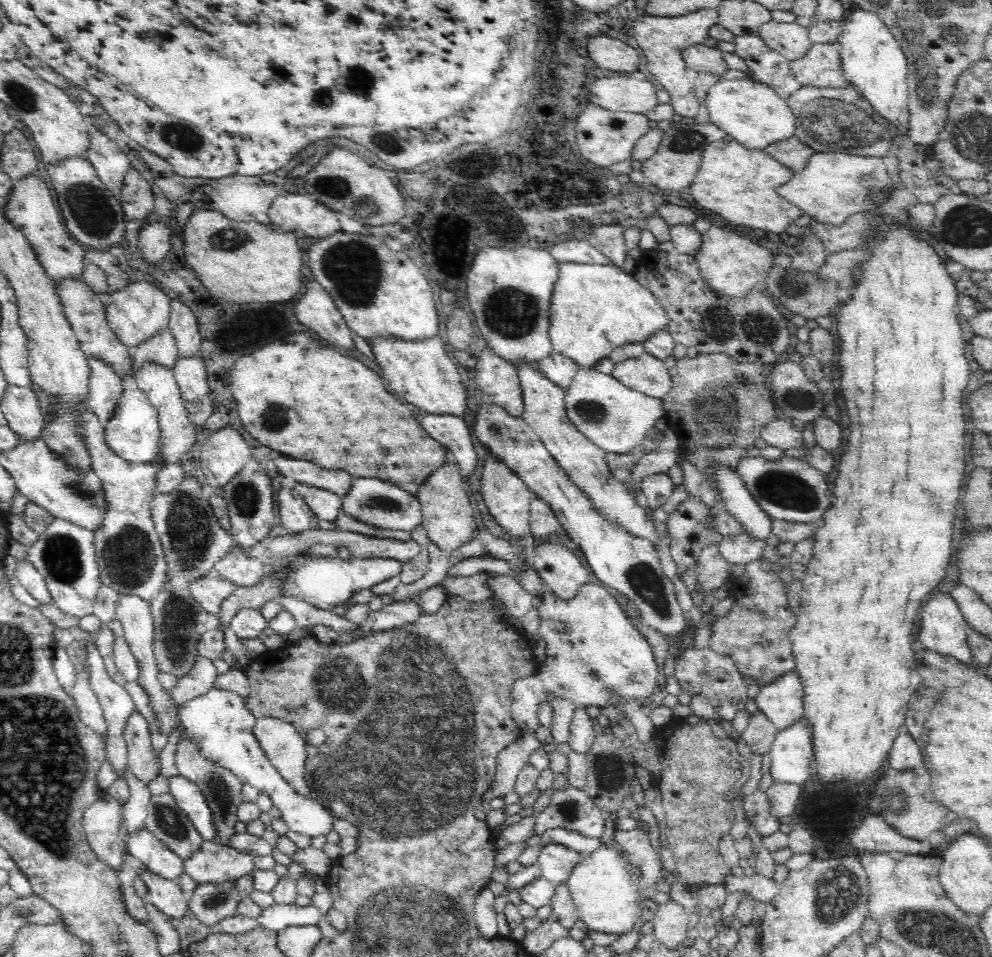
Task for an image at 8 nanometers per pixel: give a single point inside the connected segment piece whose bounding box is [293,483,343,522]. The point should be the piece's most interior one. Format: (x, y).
(327, 505)

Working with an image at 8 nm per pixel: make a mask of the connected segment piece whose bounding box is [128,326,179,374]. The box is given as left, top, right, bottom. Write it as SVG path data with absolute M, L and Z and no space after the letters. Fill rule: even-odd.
M169 326L162 328L160 332L155 333L148 340L144 340L136 346L128 346L128 348L133 356L134 374L144 360L154 360L158 364L168 364L170 368L173 368L179 359L175 336Z

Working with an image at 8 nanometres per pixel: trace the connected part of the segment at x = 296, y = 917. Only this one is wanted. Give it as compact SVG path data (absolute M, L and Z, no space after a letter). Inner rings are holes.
M313 902L309 906L296 904L274 904L269 908L263 909L257 922L267 930L280 930L293 925L318 925L323 918L318 906Z

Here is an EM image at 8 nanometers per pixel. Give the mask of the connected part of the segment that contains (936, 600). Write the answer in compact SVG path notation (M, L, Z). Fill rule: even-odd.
M936 594L923 606L920 642L928 650L948 654L960 662L972 665L973 654L966 631L970 628L958 603L951 594Z

